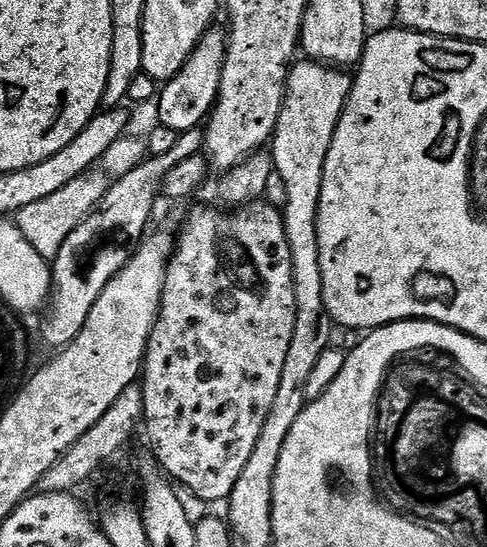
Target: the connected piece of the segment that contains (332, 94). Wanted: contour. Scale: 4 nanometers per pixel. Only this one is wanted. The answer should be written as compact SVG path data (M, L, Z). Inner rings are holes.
M307 58L301 64L293 63L287 69L284 97L278 114L276 128L270 141L270 159L278 174L286 182L286 206L282 210L284 229L292 255L292 273L296 283L296 325L290 342L290 354L286 354L286 366L282 366L282 382L278 382L278 394L274 397L277 406L305 403L306 378L318 363L318 358L329 347L324 337L326 313L322 298L322 274L318 258L316 237L316 211L320 201L320 186L324 162L340 121L342 110L352 89L353 77L347 71L324 62Z

